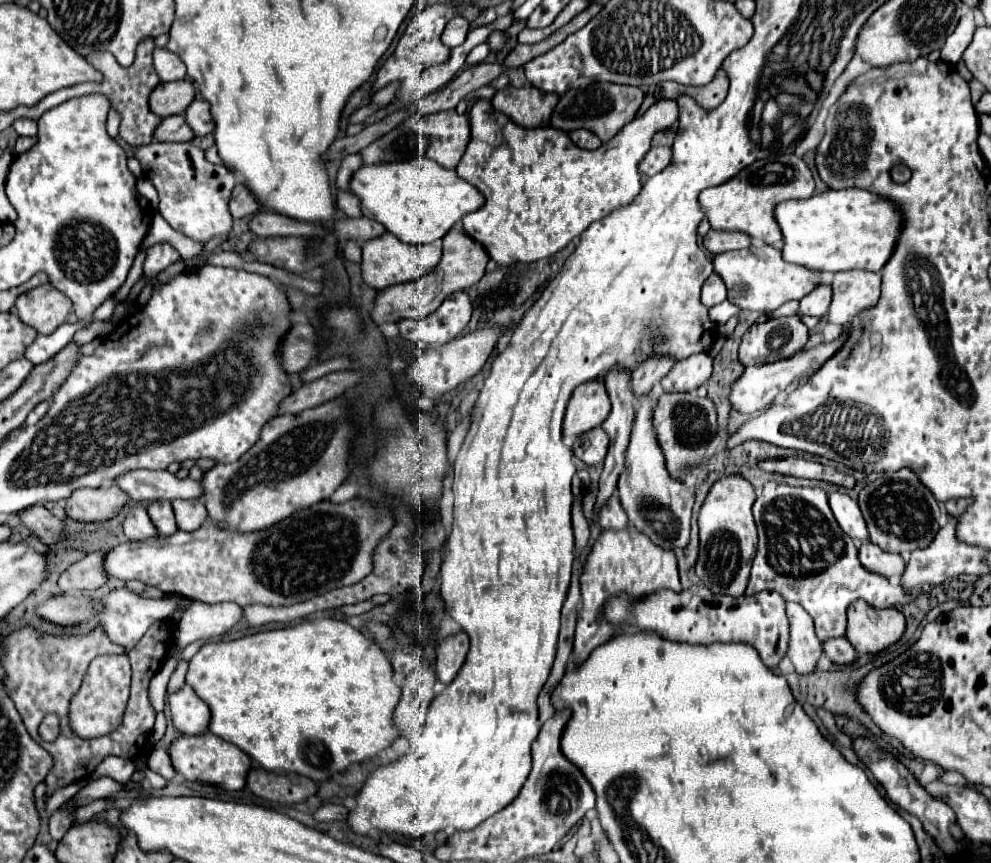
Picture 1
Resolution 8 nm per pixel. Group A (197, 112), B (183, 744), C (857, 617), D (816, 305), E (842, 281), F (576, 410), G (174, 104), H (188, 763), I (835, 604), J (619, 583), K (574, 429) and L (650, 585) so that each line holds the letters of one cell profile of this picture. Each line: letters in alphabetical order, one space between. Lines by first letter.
A
B H
C
D
E
F K
G
I
J L

